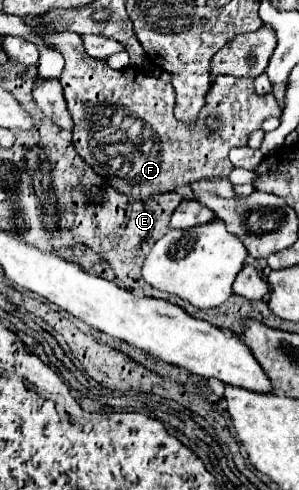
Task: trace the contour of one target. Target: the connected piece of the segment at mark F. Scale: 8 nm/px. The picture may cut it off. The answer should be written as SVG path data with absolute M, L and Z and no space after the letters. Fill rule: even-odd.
M34 16L34 18L24 18L24 22L38 34L44 38L44 42L48 46L52 46L54 50L58 50L64 60L64 72L60 76L60 84L64 88L64 98L68 102L68 110L72 114L74 120L74 148L78 150L80 158L84 158L84 162L90 164L90 168L94 168L100 176L104 176L118 192L128 194L132 198L148 198L154 194L164 194L170 192L178 186L186 186L198 178L206 178L206 176L228 176L232 172L232 162L228 160L228 152L234 146L244 146L248 142L250 132L258 130L262 126L262 122L268 116L280 116L282 110L276 102L276 98L272 94L268 96L258 96L254 92L254 84L250 78L234 78L234 76L218 76L206 95L206 103L199 113L199 116L193 126L186 126L184 122L176 120L174 116L174 102L176 102L176 94L174 94L174 86L168 82L162 82L160 78L144 78L138 76L138 72L134 68L124 68L124 70L112 70L108 68L104 62L100 62L98 58L90 58L84 52L82 46L82 38L74 32L52 32L50 28L44 28L42 18ZM120 106L124 106L124 110L132 110L132 114L136 114L136 118L140 118L142 122L148 122L148 126L152 126L152 134L154 134L154 142L130 142L124 148L120 146ZM208 116L218 116L220 118L220 130L214 134L206 134L205 120Z

